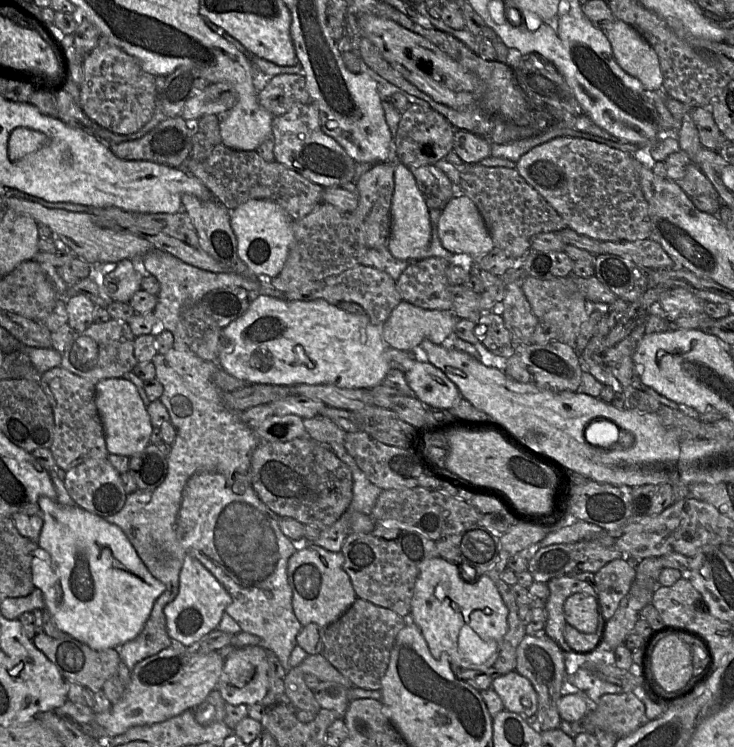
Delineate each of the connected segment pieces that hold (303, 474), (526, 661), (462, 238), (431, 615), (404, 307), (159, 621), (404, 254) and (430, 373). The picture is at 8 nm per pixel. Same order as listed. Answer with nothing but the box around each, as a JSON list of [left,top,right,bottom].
[[251,437,353,530],[515,635,567,730],[438,195,494,259],[409,556,508,670],[381,300,459,351],[118,585,174,670],[387,163,431,261],[404,361,463,411]]

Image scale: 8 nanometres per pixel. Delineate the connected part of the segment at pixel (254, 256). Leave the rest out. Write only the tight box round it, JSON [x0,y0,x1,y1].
[230,199,293,279]

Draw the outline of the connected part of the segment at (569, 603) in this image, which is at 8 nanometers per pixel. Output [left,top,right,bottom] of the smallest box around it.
[564,593,599,634]

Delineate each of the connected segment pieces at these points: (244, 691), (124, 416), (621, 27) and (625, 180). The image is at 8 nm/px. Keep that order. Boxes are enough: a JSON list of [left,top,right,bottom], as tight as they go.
[[217,645,269,705],[96,378,153,457],[605,20,663,92],[516,136,650,241]]

